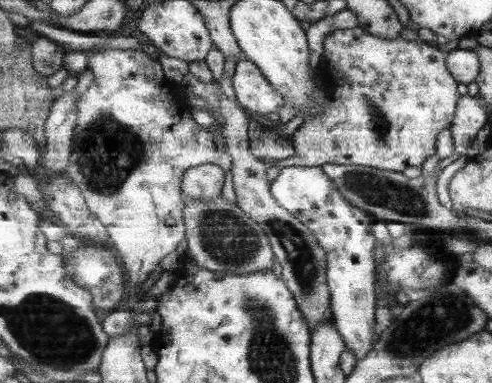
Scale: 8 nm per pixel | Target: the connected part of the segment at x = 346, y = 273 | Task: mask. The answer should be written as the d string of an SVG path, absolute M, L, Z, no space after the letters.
M322 167L283 168L271 185L272 194L281 207L305 223L325 249L335 326L345 340L346 349L350 349L357 359L365 359L376 344L378 265L373 260L375 237L369 232L375 218L353 205Z

